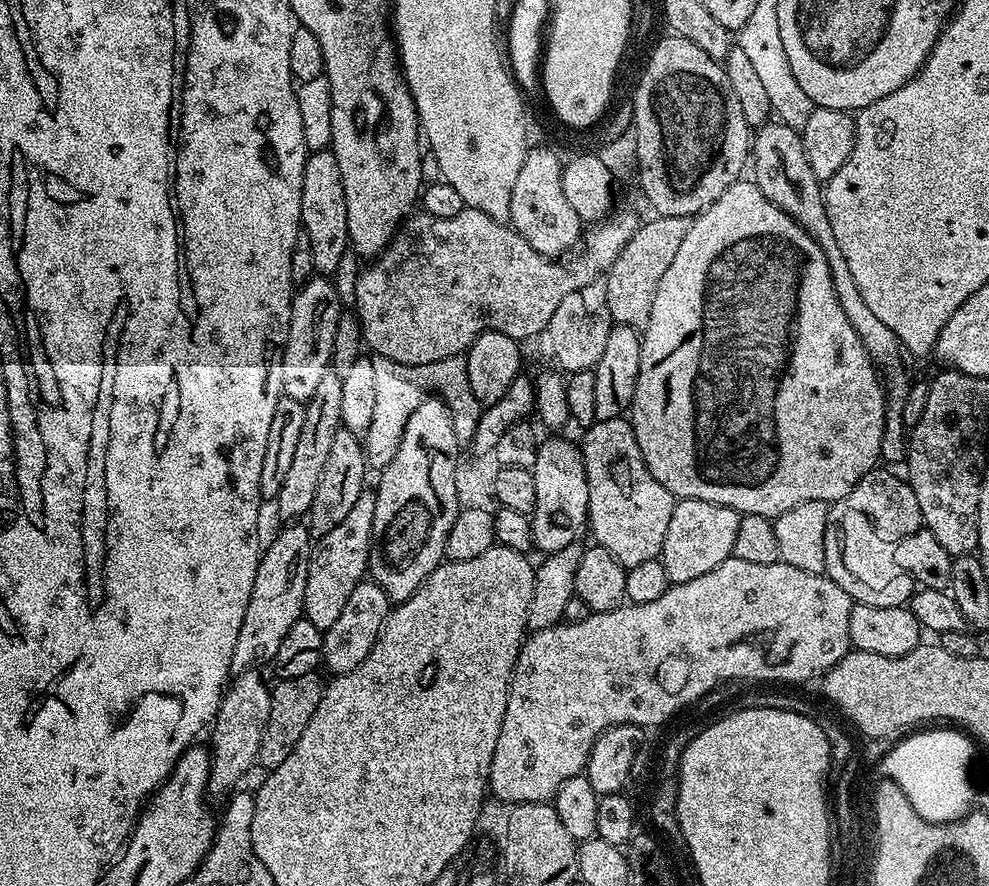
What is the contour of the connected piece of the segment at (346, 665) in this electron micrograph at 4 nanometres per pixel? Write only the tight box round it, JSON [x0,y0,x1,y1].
[323,578,390,676]

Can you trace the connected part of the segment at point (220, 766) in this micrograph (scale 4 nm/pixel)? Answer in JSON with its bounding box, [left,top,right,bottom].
[208,670,272,797]

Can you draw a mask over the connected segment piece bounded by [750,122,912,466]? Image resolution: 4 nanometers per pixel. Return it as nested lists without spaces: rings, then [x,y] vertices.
[[[767,122],[755,129],[750,140],[750,164],[756,167],[754,183],[757,184],[762,194],[774,202],[788,216],[795,218],[800,226],[822,249],[830,269],[831,281],[838,295],[839,305],[846,313],[846,318],[854,327],[855,332],[862,338],[873,363],[882,373],[885,385],[884,424],[882,432],[882,446],[880,447],[881,459],[890,466],[900,465],[907,459],[908,426],[902,418],[902,409],[905,398],[911,388],[911,379],[904,368],[903,344],[888,326],[883,325],[873,313],[870,306],[862,299],[858,286],[854,283],[854,276],[847,265],[846,256],[839,249],[838,240],[834,235],[834,228],[830,225],[829,214],[825,210],[822,182],[810,170],[810,162],[806,162],[804,142],[799,131],[781,122]]]

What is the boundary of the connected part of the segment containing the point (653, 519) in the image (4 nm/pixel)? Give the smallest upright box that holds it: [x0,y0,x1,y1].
[583,416,676,570]

